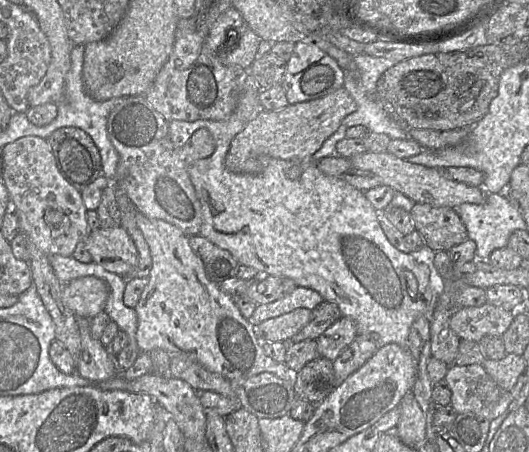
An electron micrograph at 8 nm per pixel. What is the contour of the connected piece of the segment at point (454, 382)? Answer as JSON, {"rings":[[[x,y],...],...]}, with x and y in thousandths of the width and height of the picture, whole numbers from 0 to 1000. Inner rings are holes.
{"rings":[[[856,805],[847,812],[839,843],[853,865],[851,898],[862,916],[894,914],[928,931],[951,916],[966,889],[964,872],[945,861],[905,805]]]}

